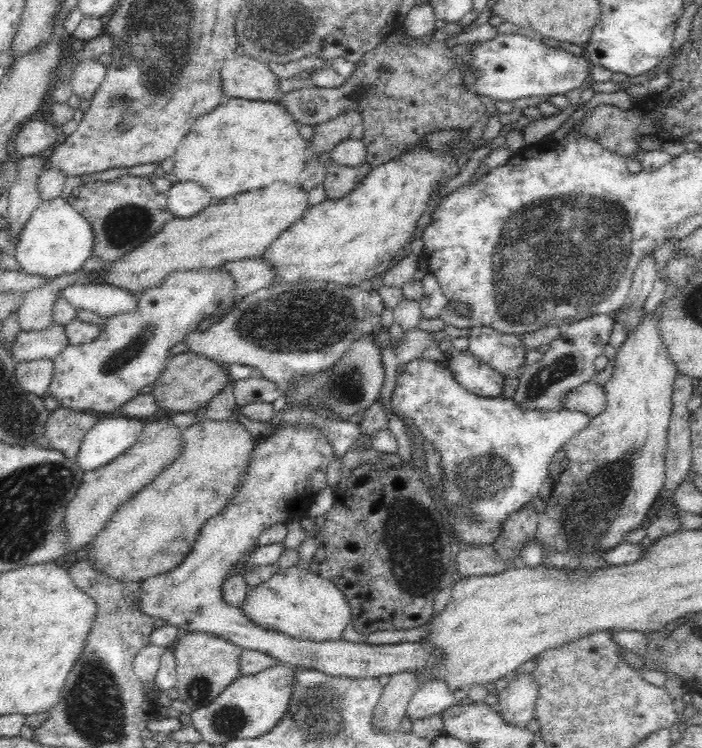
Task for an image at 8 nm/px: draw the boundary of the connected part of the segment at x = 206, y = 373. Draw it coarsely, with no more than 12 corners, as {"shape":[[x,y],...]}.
{"shape":[[186,352],[151,384],[159,408],[192,413],[232,384],[224,363]]}

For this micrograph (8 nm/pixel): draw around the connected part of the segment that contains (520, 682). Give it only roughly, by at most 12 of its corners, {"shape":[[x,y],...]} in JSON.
{"shape":[[518,674],[494,697],[511,726],[534,719],[538,684]]}

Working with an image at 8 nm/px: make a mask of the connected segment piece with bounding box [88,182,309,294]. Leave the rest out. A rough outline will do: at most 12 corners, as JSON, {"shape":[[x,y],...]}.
{"shape":[[274,182],[175,217],[94,282],[131,293],[172,272],[262,257],[309,208]]}

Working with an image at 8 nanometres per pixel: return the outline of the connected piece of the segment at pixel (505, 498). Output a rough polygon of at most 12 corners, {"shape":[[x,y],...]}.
{"shape":[[444,361],[391,407],[440,453],[455,538],[492,545],[590,417],[478,396]]}

